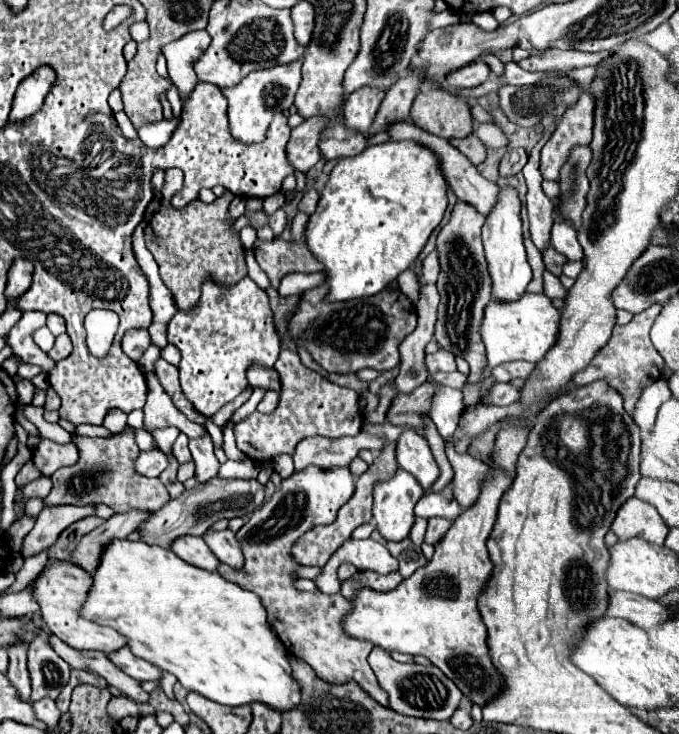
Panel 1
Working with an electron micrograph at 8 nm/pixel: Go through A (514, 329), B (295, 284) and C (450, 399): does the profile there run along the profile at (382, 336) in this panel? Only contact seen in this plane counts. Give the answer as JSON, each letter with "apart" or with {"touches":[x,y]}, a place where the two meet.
{"A":"apart","B":{"touches":[314,287]},"C":"apart"}

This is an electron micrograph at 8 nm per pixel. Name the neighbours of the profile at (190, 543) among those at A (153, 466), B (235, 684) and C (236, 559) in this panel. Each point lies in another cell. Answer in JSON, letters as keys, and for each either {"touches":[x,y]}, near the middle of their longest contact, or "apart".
{"A":"apart","B":{"touches":[191,564]},"C":{"touches":[210,549]}}

